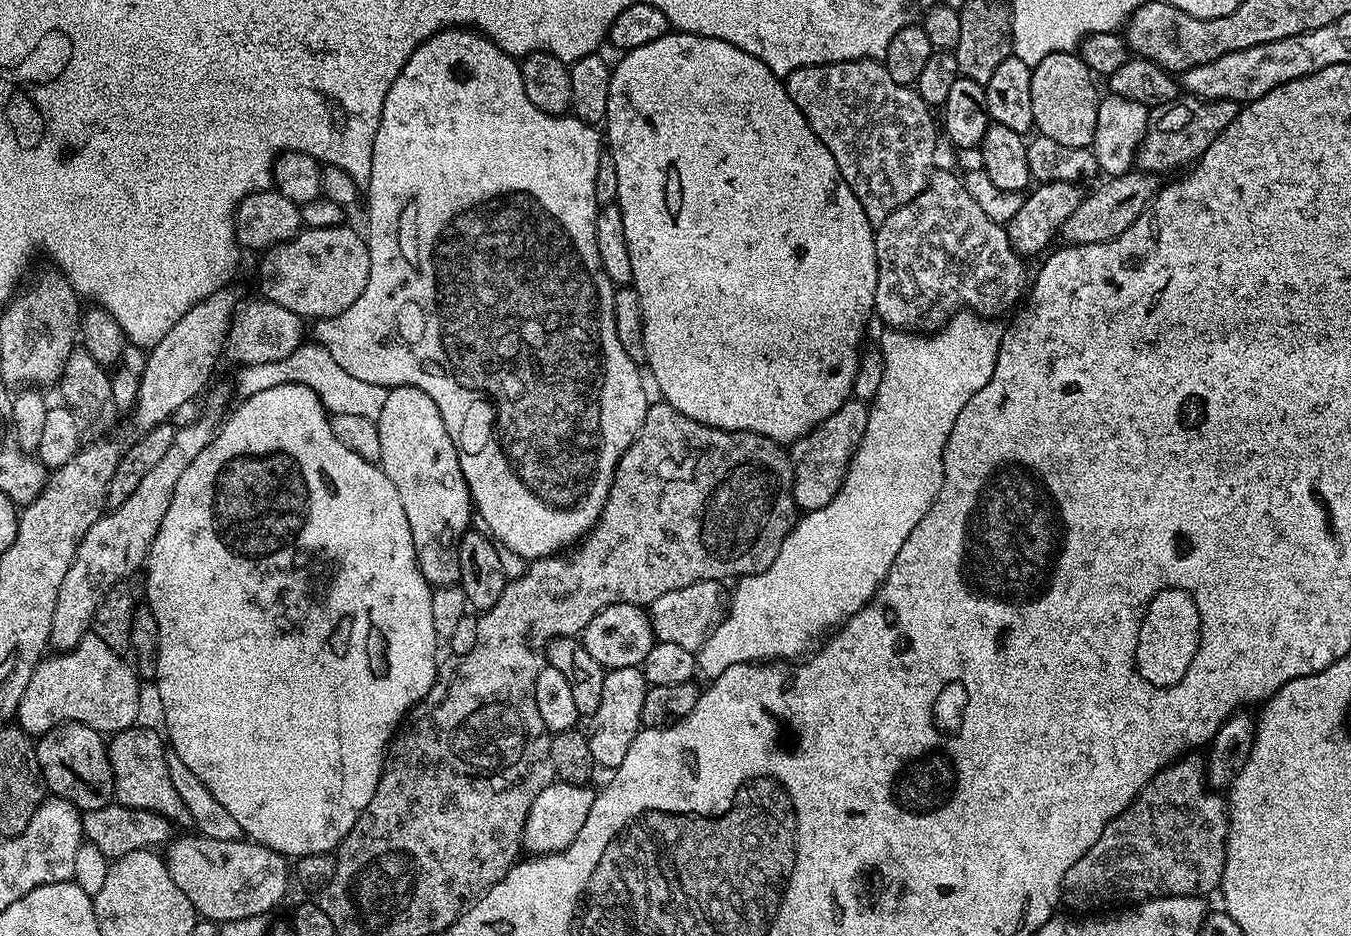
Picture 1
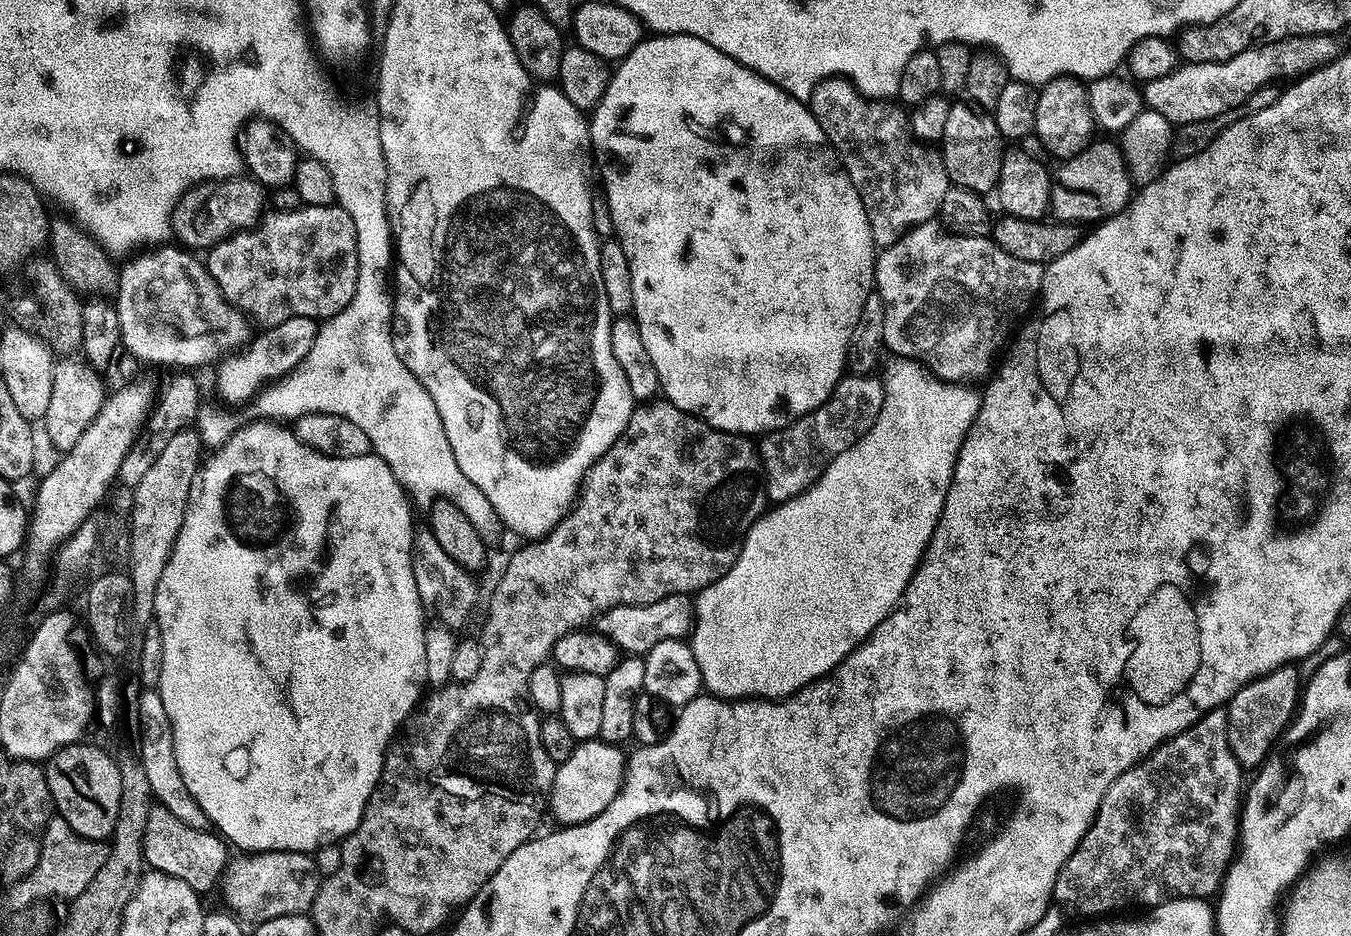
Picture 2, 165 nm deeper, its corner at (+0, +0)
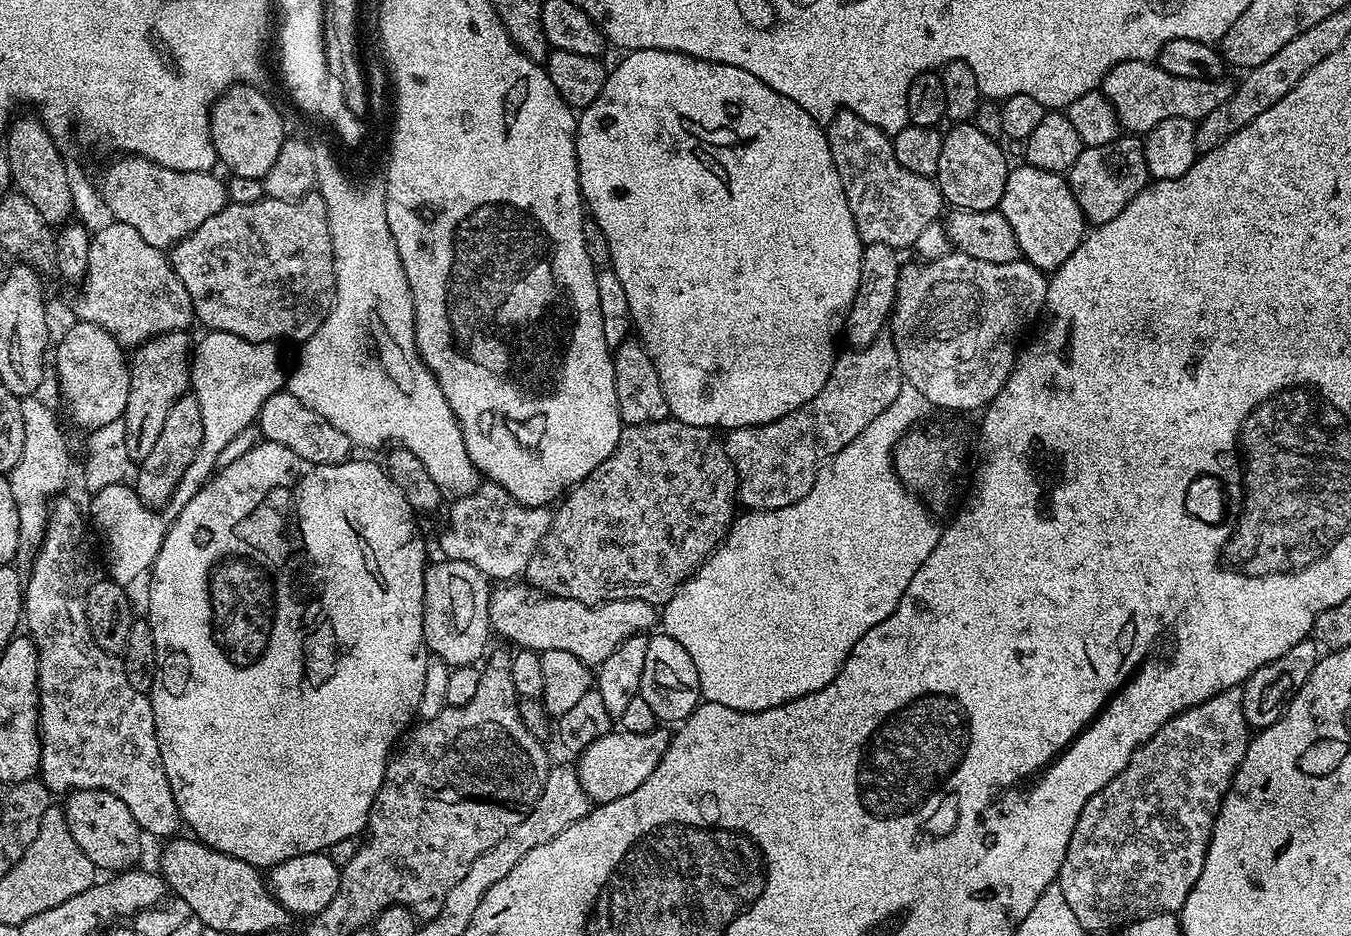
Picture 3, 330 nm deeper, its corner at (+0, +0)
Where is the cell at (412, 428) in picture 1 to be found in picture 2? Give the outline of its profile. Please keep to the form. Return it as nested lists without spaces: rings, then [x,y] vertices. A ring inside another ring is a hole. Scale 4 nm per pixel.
[[[420,526],[415,529],[412,538],[412,569],[414,570],[414,582],[418,582],[418,594],[420,602],[424,605],[429,613],[432,612],[437,621],[446,628],[460,630],[460,627],[468,620],[468,615],[472,612],[472,603],[476,600],[476,584],[473,573],[467,572],[462,566],[458,566],[458,562],[454,562],[454,558],[450,558],[446,554],[446,550],[442,550],[442,546],[438,546],[438,538],[434,538],[434,534],[427,526]]]

